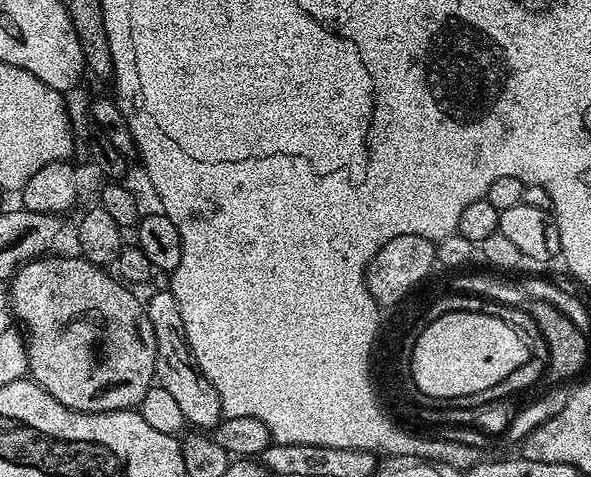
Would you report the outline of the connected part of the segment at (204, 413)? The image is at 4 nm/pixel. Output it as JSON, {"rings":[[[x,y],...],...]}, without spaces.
{"rings":[[[172,289],[157,290],[144,303],[147,320],[151,320],[151,328],[155,332],[155,382],[167,389],[179,406],[179,412],[190,427],[201,432],[212,432],[222,422],[221,401],[219,392],[203,376],[197,367],[183,332],[183,316],[179,316],[179,303],[175,300]]]}

